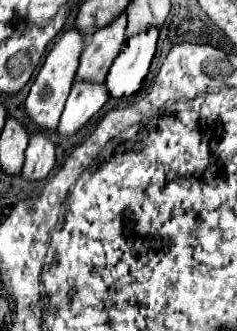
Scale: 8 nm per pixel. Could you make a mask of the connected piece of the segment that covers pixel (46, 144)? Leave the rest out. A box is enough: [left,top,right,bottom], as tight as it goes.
[22,131,56,181]

